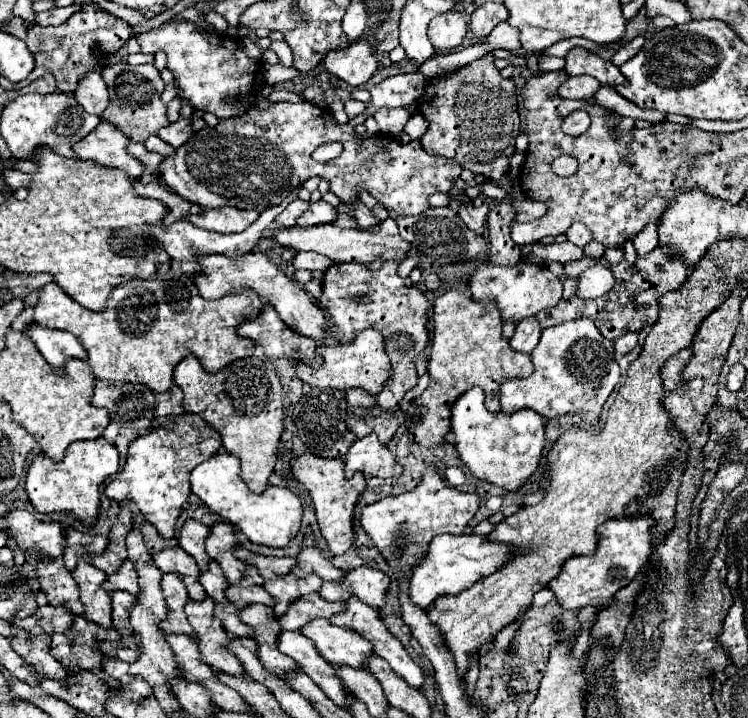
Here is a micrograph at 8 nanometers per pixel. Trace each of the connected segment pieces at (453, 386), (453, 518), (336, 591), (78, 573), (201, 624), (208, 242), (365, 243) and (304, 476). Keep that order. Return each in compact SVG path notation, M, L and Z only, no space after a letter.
M451 290L445 292L443 296L439 296L435 300L433 306L433 344L431 344L431 356L429 356L429 364L427 364L427 372L429 372L429 386L427 390L417 396L415 400L411 400L411 408L405 408L405 426L407 432L411 434L413 442L421 444L421 446L439 446L445 442L445 436L451 432L451 408L455 404L455 400L471 390L473 386L481 386L485 390L485 406L489 412L497 414L501 410L499 406L499 386L503 380L509 378L527 378L533 374L533 364L531 364L531 356L529 354L519 354L513 352L509 342L501 336L501 314L499 310L495 310L495 304L479 304L473 302L473 298L467 298L465 294Z
M429 466L415 490L365 506L361 512L361 526L385 556L389 566L395 570L397 578L407 578L411 568L427 554L431 540L439 534L463 534L477 508L477 494L463 494L455 488L449 488L435 472L435 468Z
M355 568L345 574L345 580L341 584L325 582L319 594L327 602L347 602L351 596L357 596L371 608L383 608L385 606L385 594L389 590L391 578L379 570L373 568Z
M79 562L73 576L81 590L81 602L85 604L85 620L95 622L101 628L111 628L111 594L101 586L107 580L107 574L89 562Z
M205 598L203 602L191 600L185 606L185 614L193 630L197 632L197 642L199 650L203 652L203 660L211 664L215 670L221 670L225 674L235 674L235 676L245 676L243 664L235 654L227 650L231 636L225 632L221 620L213 612L215 602L213 598Z
M299 188L294 189L289 193L289 196L281 202L281 206L275 206L275 208L269 208L261 214L261 218L251 226L247 228L245 232L239 232L239 234L219 234L219 232L209 232L209 230L203 230L203 228L197 228L197 226L191 226L191 222L187 220L181 220L181 222L175 222L167 228L157 228L153 230L155 238L161 242L163 250L173 258L173 260L197 260L199 256L205 256L205 254L223 254L223 256L229 256L229 258L239 258L239 256L245 256L249 252L253 252L255 244L265 236L265 230L269 228L269 224L277 218L277 214L282 212L293 200L298 198Z
M387 218L381 226L379 232L365 232L365 230L343 230L337 228L333 224L327 226L311 226L311 228L299 228L293 226L291 230L275 230L273 240L277 240L279 244L293 248L295 252L307 250L307 252L317 252L323 254L327 258L331 258L333 262L359 262L359 264L371 264L377 258L383 258L385 262L395 260L395 262L403 262L411 250L411 242L405 242L399 236L399 228L397 222L393 218Z
M303 454L297 458L297 462L293 462L293 474L309 490L315 512L317 512L321 534L327 540L327 546L333 554L343 554L351 548L355 540L353 514L355 514L359 496L365 492L363 474L355 474L351 480L347 480L343 466L345 462L341 458L317 458L313 454Z

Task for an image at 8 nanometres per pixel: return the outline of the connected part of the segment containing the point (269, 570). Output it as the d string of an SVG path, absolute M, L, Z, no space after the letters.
M253 554L249 558L249 564L255 566L265 580L277 580L277 578L289 574L291 568L295 566L295 562L297 562L295 558L265 558L265 556L257 556L257 554Z

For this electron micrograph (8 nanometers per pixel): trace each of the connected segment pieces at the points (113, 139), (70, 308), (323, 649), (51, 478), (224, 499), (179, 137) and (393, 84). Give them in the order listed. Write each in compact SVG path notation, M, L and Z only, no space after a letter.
M101 122L89 136L73 146L75 154L83 160L93 160L107 168L119 168L129 176L139 178L145 166L127 152L129 138L111 122Z
M183 276L175 282L159 284L157 280L131 280L123 286L117 286L107 302L105 312L91 312L77 304L71 296L67 296L55 282L41 288L39 302L35 306L35 322L43 328L53 330L67 330L75 336L79 336L81 344L85 346L89 354L89 366L99 380L113 380L113 382L133 382L133 384L145 384L153 392L167 392L173 384L173 368L189 354L193 354L201 366L215 374L221 368L225 368L229 362L247 358L253 354L255 344L251 340L239 338L237 328L247 318L253 318L263 310L263 302L257 294L245 290L241 294L229 294L219 300L205 300L197 294L197 286L191 278Z
M325 618L311 620L301 630L303 636L311 638L319 648L319 654L327 658L327 662L335 666L351 666L351 668L365 668L367 658L373 654L373 644L363 636L355 634L353 630L333 626Z
M105 438L75 442L67 448L63 462L53 462L45 454L37 454L29 466L25 478L25 490L29 502L41 514L51 512L71 512L77 520L91 526L97 520L99 512L99 486L105 478L113 476L119 470L119 452Z
M227 452L213 456L211 460L199 464L191 472L191 490L201 502L223 520L235 524L253 544L263 544L271 548L285 548L299 532L303 518L301 500L289 490L279 486L269 486L263 494L253 494L241 480L239 460Z
M189 118L189 120L177 120L169 126L165 126L163 130L159 130L159 138L165 140L167 144L179 148L181 144L185 144L195 132L199 132L201 128L205 128L205 120L203 118Z
M397 74L391 78L385 78L381 84L371 88L371 102L369 104L383 104L383 106L409 106L415 104L425 86L429 84L429 78L423 74Z

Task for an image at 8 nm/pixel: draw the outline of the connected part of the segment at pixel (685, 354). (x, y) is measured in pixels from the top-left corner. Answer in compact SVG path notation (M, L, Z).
M685 348L685 350L681 350L679 354L675 354L673 358L667 360L667 366L663 366L663 386L665 386L667 392L673 392L673 390L679 388L679 384L683 380L681 374L683 374L685 366L689 364L691 356L693 356L693 350Z

